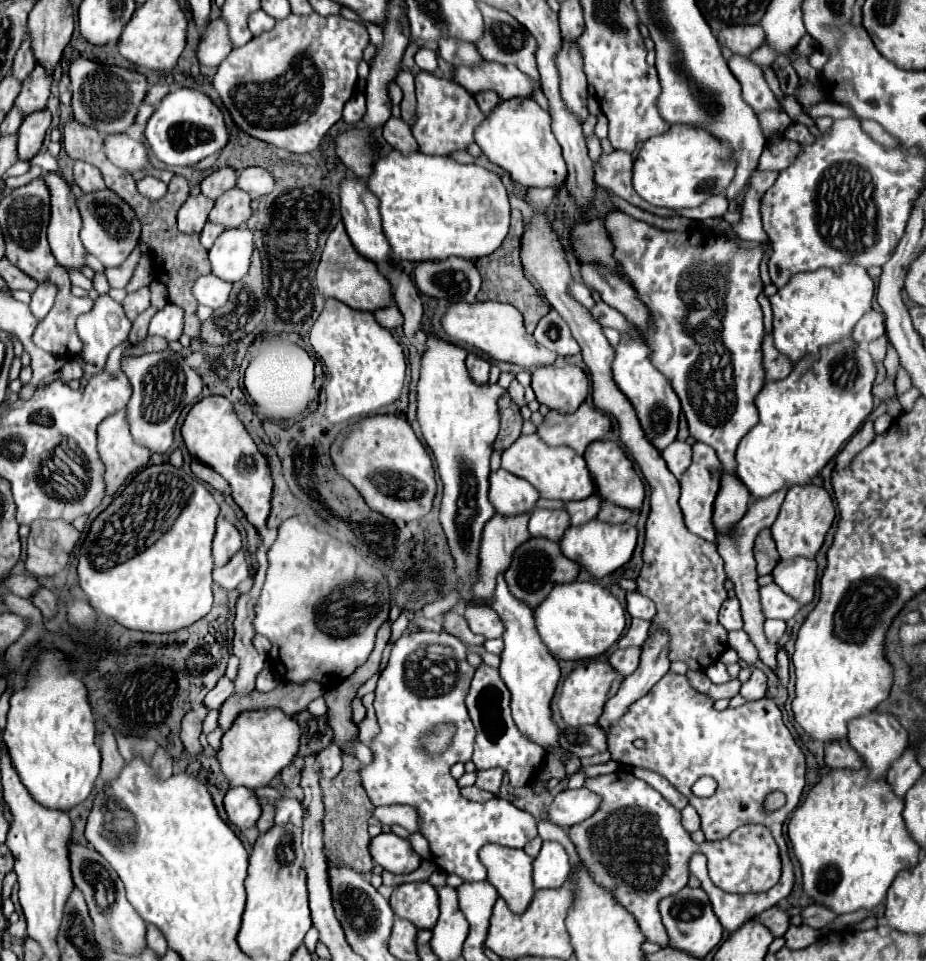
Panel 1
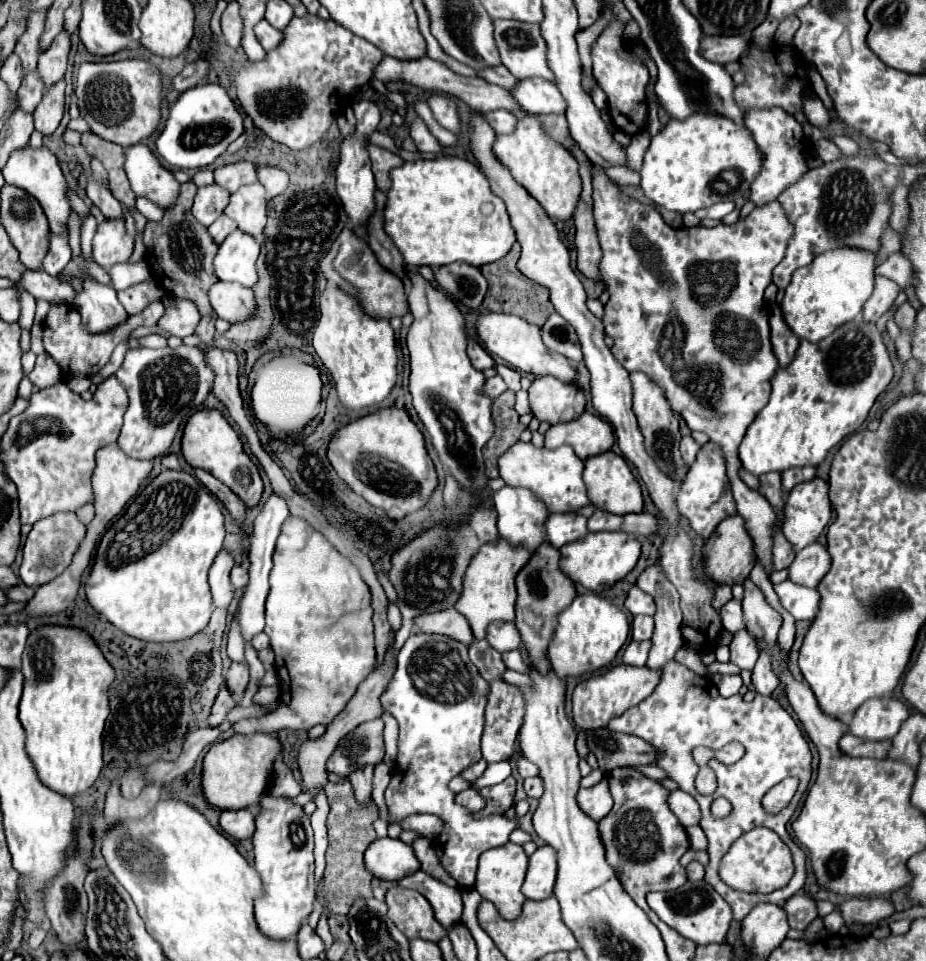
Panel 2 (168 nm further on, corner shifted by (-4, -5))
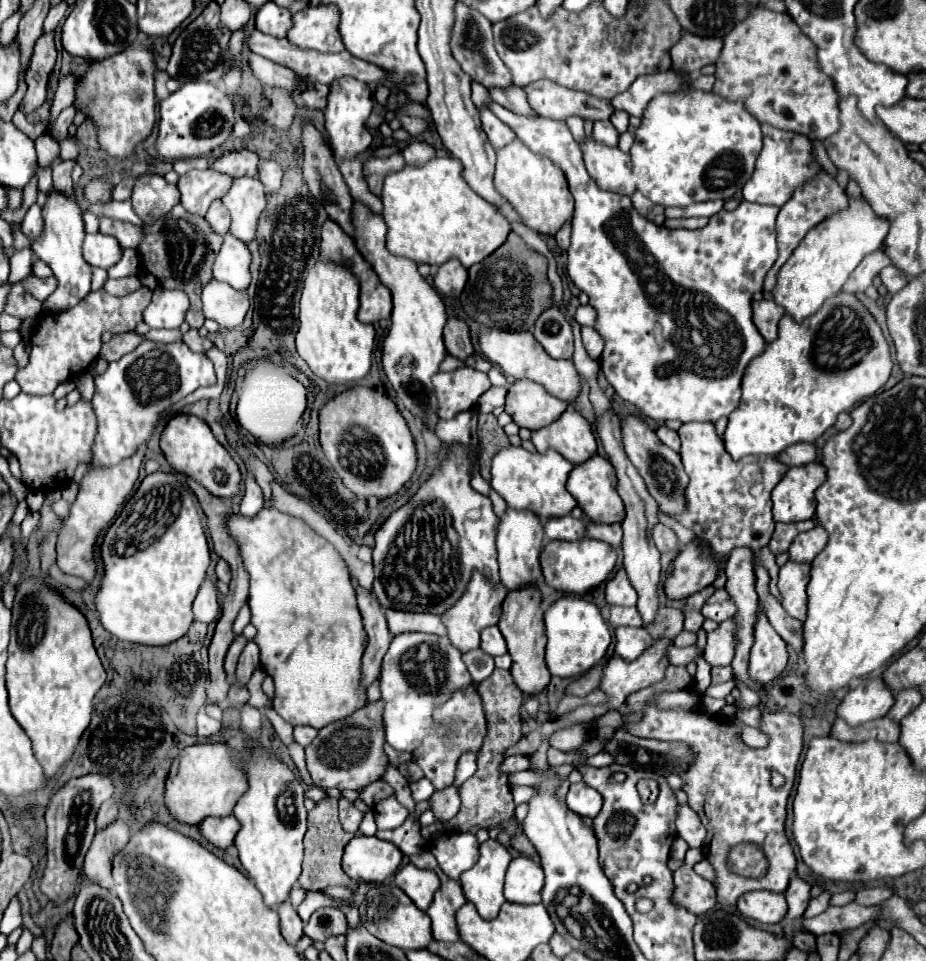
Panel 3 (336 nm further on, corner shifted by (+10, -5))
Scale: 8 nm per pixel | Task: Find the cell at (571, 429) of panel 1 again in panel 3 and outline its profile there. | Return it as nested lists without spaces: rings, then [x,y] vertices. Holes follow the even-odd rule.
[[[566,410],[550,426],[532,432],[532,444],[538,452],[554,448],[572,464],[582,464],[592,458],[598,448],[590,422],[574,410]]]

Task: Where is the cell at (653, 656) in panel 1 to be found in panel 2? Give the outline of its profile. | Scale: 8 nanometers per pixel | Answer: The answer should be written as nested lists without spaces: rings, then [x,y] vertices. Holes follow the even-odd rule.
[[[652,564],[648,566],[640,576],[638,576],[638,582],[636,582],[644,592],[648,592],[650,596],[654,596],[654,602],[656,602],[656,613],[654,615],[654,636],[652,636],[652,650],[650,650],[650,656],[648,656],[648,664],[650,668],[662,668],[666,664],[666,660],[672,660],[676,650],[682,646],[682,634],[680,634],[680,626],[682,626],[682,612],[680,612],[680,606],[678,606],[678,592],[674,588],[674,584],[666,578],[666,572],[660,568],[660,564]]]

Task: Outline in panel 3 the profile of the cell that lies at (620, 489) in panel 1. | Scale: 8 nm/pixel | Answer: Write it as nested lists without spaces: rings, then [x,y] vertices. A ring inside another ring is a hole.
[[[592,456],[586,462],[574,466],[574,470],[568,476],[566,482],[566,490],[576,498],[578,506],[582,508],[582,512],[592,520],[592,522],[600,522],[600,524],[614,524],[614,522],[622,522],[624,520],[624,502],[618,494],[616,488],[618,480],[616,480],[616,472],[610,464],[610,460],[602,458],[602,456]]]

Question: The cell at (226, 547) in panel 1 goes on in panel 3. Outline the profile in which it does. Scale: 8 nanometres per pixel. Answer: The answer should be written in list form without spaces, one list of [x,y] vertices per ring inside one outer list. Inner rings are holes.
[[[206,576],[194,600],[194,618],[210,624],[216,616],[218,616],[218,590],[216,582],[210,576]]]

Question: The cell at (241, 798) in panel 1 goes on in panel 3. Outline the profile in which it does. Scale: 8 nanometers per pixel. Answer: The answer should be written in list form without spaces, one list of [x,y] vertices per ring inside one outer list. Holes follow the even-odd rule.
[[[230,814],[224,818],[206,818],[200,822],[200,834],[218,848],[228,848],[240,830],[240,822]]]

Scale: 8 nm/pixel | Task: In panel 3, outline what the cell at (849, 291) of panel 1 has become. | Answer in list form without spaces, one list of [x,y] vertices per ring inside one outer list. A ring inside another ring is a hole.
[[[852,200],[848,210],[824,220],[804,236],[800,246],[794,250],[790,260],[778,272],[778,284],[774,288],[774,302],[784,308],[784,314],[792,316],[796,322],[806,320],[816,314],[824,300],[836,296],[848,282],[854,268],[882,246],[888,232],[888,220],[876,218],[866,200]]]

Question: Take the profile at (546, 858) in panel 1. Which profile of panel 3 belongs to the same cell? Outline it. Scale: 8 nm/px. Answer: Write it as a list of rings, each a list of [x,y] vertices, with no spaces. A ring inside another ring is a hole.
[[[518,856],[510,862],[506,872],[504,896],[508,902],[538,904],[544,886],[544,872],[536,856]]]

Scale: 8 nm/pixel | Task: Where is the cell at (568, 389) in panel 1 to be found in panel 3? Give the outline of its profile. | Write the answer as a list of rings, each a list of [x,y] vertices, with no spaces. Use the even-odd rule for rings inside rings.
[[[516,380],[506,394],[506,412],[520,428],[538,430],[558,420],[568,404],[530,380]]]

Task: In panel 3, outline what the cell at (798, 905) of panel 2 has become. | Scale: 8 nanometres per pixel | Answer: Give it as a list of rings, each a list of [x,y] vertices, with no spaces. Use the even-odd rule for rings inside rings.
[[[794,876],[792,882],[788,884],[788,890],[784,892],[784,896],[786,896],[786,902],[788,902],[786,918],[796,920],[808,908],[808,902],[810,902],[810,884],[804,882],[804,880],[800,880],[798,876]]]

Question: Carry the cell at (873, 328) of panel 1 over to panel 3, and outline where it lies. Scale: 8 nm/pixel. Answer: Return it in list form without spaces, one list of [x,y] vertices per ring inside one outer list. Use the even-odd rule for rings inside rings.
[[[878,248],[876,252],[872,252],[870,256],[866,256],[866,258],[860,262],[860,266],[856,268],[856,272],[852,272],[848,284],[844,284],[844,292],[854,294],[854,296],[858,296],[860,292],[866,292],[866,288],[872,286],[876,274],[878,274],[884,266],[888,266],[888,264],[890,264],[888,256],[882,252],[882,248]]]

